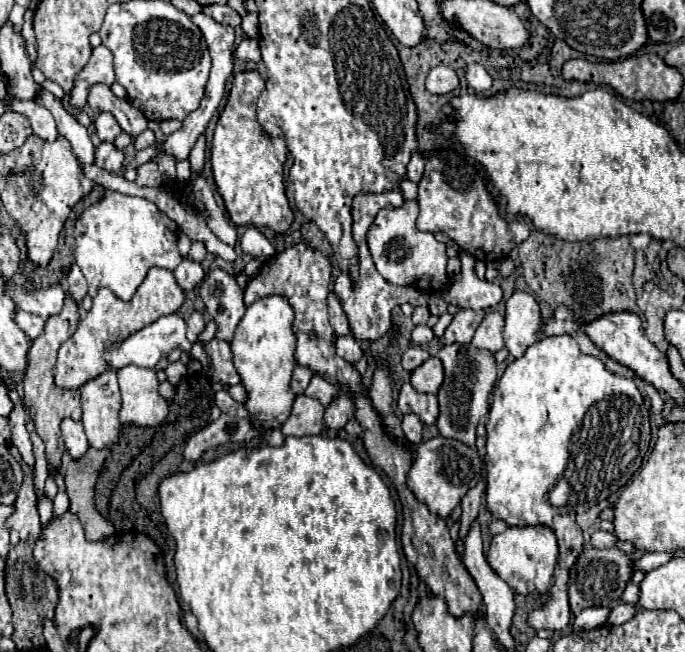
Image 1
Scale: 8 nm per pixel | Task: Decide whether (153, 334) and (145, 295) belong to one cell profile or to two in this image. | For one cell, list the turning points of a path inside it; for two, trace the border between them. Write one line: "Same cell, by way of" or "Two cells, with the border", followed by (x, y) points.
Two cells, with the border (107, 370), (108, 364), (104, 361), (103, 354), (112, 345), (123, 341), (126, 337), (136, 333), (136, 331), (151, 325), (160, 317), (176, 314)

